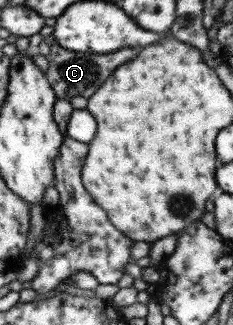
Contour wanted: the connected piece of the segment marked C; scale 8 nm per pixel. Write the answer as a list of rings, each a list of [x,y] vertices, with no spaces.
[[[49,40],[49,55],[47,56],[48,68],[45,73],[46,79],[49,81],[56,98],[68,100],[74,96],[82,96],[83,98],[89,98],[99,85],[109,74],[115,66],[127,62],[131,56],[135,56],[139,52],[139,48],[133,48],[133,54],[131,54],[131,48],[121,48],[119,52],[113,52],[113,54],[91,54],[83,52],[73,52],[61,48],[56,42]]]

